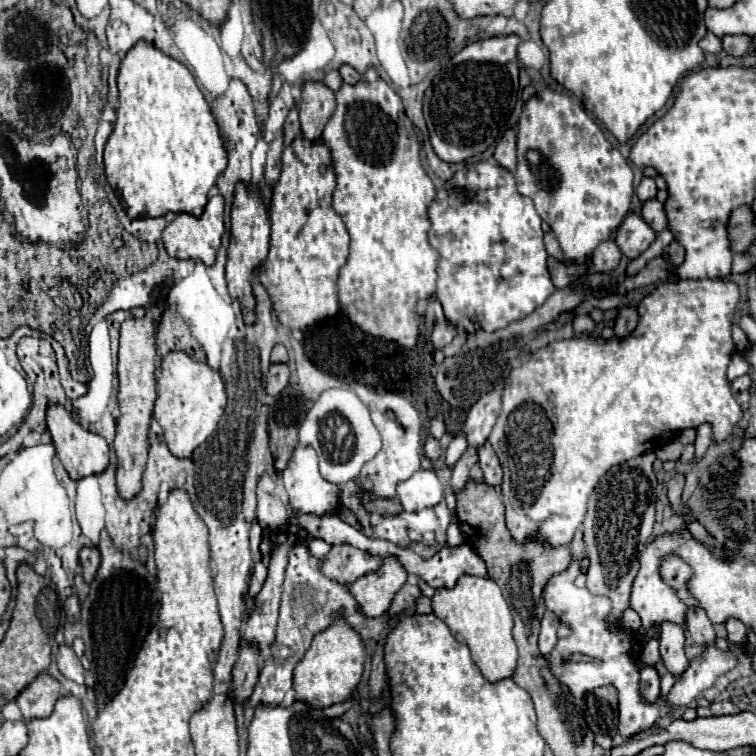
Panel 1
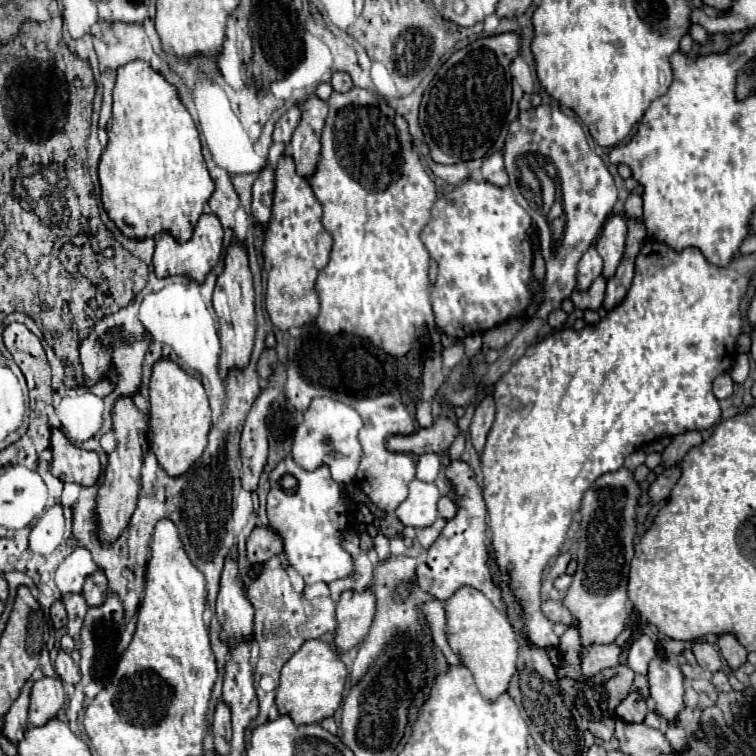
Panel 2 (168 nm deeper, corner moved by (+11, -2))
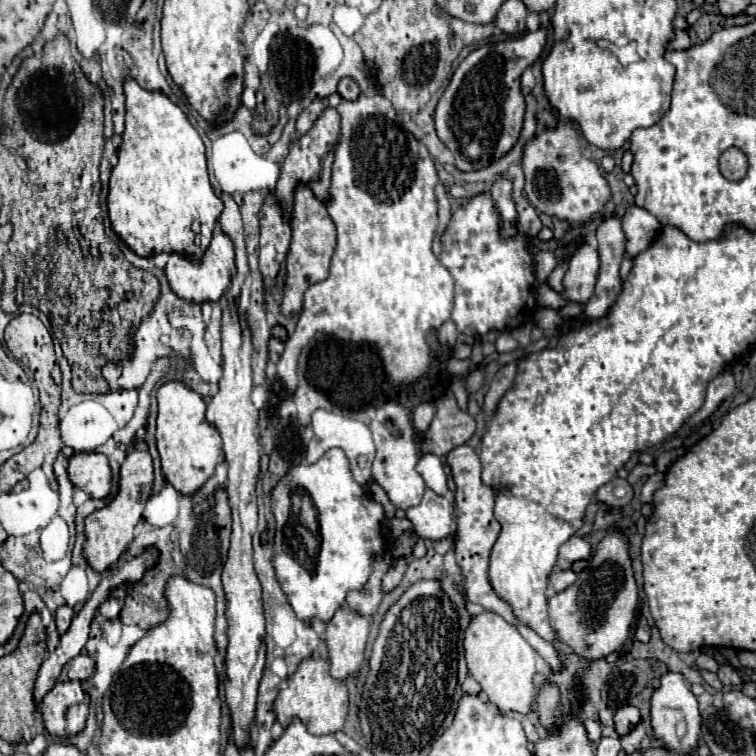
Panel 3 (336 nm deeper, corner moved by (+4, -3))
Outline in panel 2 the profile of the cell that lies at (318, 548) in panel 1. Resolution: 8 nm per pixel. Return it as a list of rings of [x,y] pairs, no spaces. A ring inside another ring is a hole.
[[[286,456],[270,472],[270,492],[268,492],[268,518],[272,530],[284,538],[284,554],[288,564],[302,574],[306,584],[318,580],[332,582],[344,578],[352,572],[352,556],[342,550],[342,534],[348,528],[348,506],[346,496],[340,484],[330,478],[328,466],[320,466],[314,472],[308,472]]]

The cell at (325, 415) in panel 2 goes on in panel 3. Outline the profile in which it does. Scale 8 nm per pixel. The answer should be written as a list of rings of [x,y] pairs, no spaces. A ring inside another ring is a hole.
[[[319,409],[319,411],[313,413],[313,431],[315,431],[315,435],[307,445],[307,461],[309,463],[319,461],[325,451],[329,451],[333,447],[339,447],[351,459],[351,469],[353,469],[355,481],[359,481],[361,485],[367,485],[371,481],[371,463],[375,459],[375,445],[373,445],[373,439],[371,439],[371,431],[365,423],[361,423],[357,419],[351,419],[351,417],[343,417],[343,415]],[[361,457],[365,459],[365,465],[359,465]]]

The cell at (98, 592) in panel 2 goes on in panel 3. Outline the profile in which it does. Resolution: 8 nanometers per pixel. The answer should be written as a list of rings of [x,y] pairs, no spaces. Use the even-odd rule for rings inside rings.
[[[119,587],[113,591],[111,599],[105,601],[101,607],[99,607],[99,613],[105,617],[105,619],[119,619],[119,613],[123,609],[123,599],[127,597],[127,589],[125,587]]]

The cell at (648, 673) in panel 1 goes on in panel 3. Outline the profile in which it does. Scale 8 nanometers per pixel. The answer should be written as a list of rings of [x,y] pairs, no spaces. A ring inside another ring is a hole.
[[[625,705],[625,707],[619,707],[617,713],[615,713],[615,731],[619,737],[627,735],[637,723],[641,721],[641,713],[637,707],[631,707],[631,705]]]

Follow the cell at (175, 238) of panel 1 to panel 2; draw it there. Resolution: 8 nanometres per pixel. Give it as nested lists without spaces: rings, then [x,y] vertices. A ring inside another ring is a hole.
[[[202,214],[194,234],[188,242],[180,244],[178,240],[174,240],[174,236],[170,232],[162,232],[158,242],[156,242],[156,250],[154,250],[154,272],[158,278],[164,276],[172,276],[172,274],[184,274],[196,282],[204,282],[206,274],[214,268],[214,264],[218,262],[222,254],[222,226],[220,220],[214,214]]]

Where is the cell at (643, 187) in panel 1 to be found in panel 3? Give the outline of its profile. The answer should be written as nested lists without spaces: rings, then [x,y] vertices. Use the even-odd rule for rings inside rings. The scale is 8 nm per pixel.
[[[637,205],[627,207],[621,223],[627,239],[625,257],[631,257],[631,259],[641,251],[645,251],[659,237],[659,231],[661,231],[661,223],[649,211]]]

